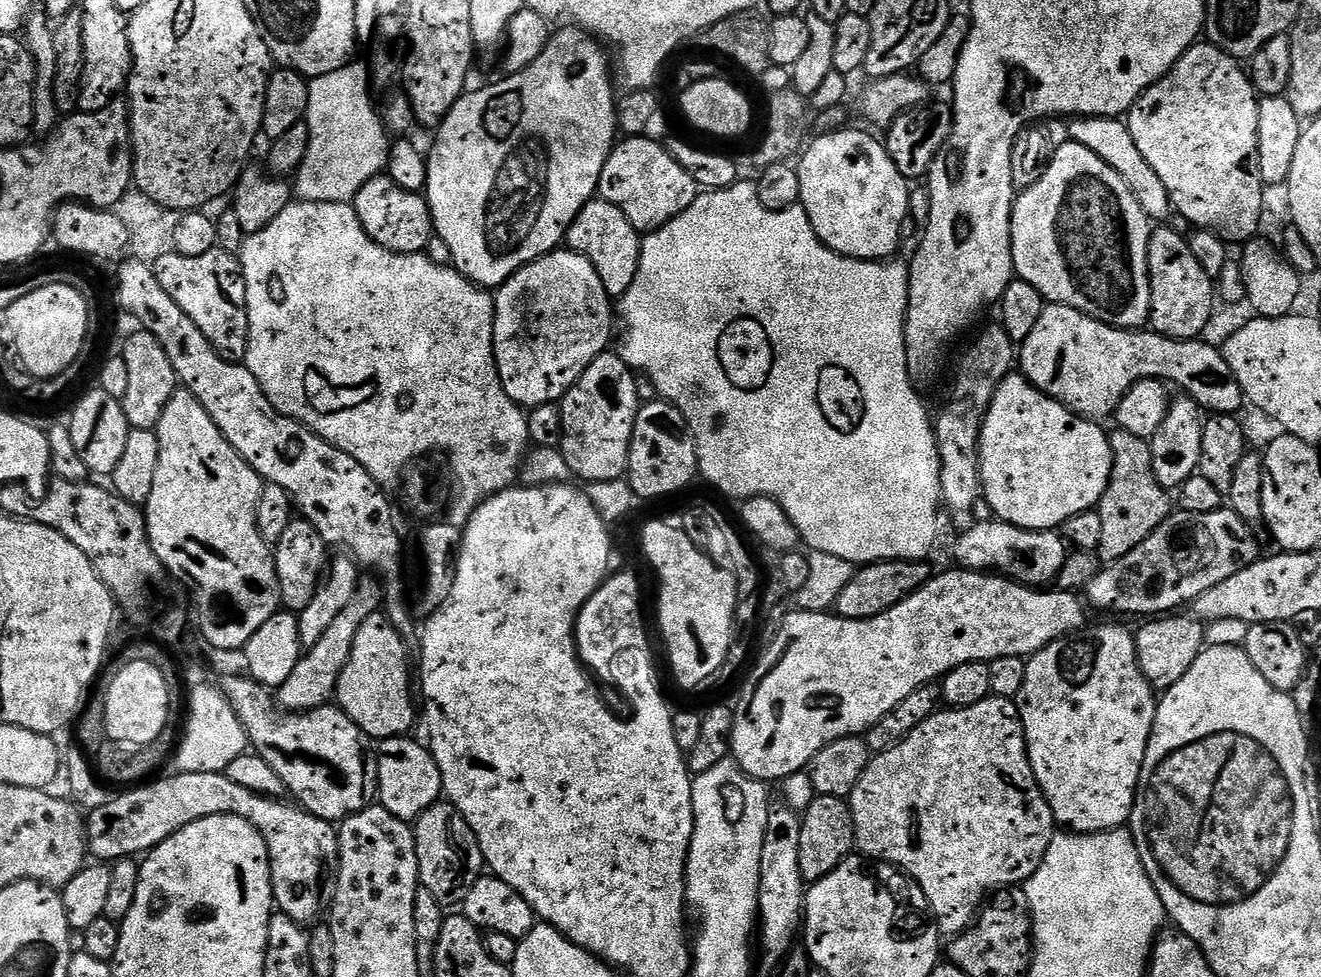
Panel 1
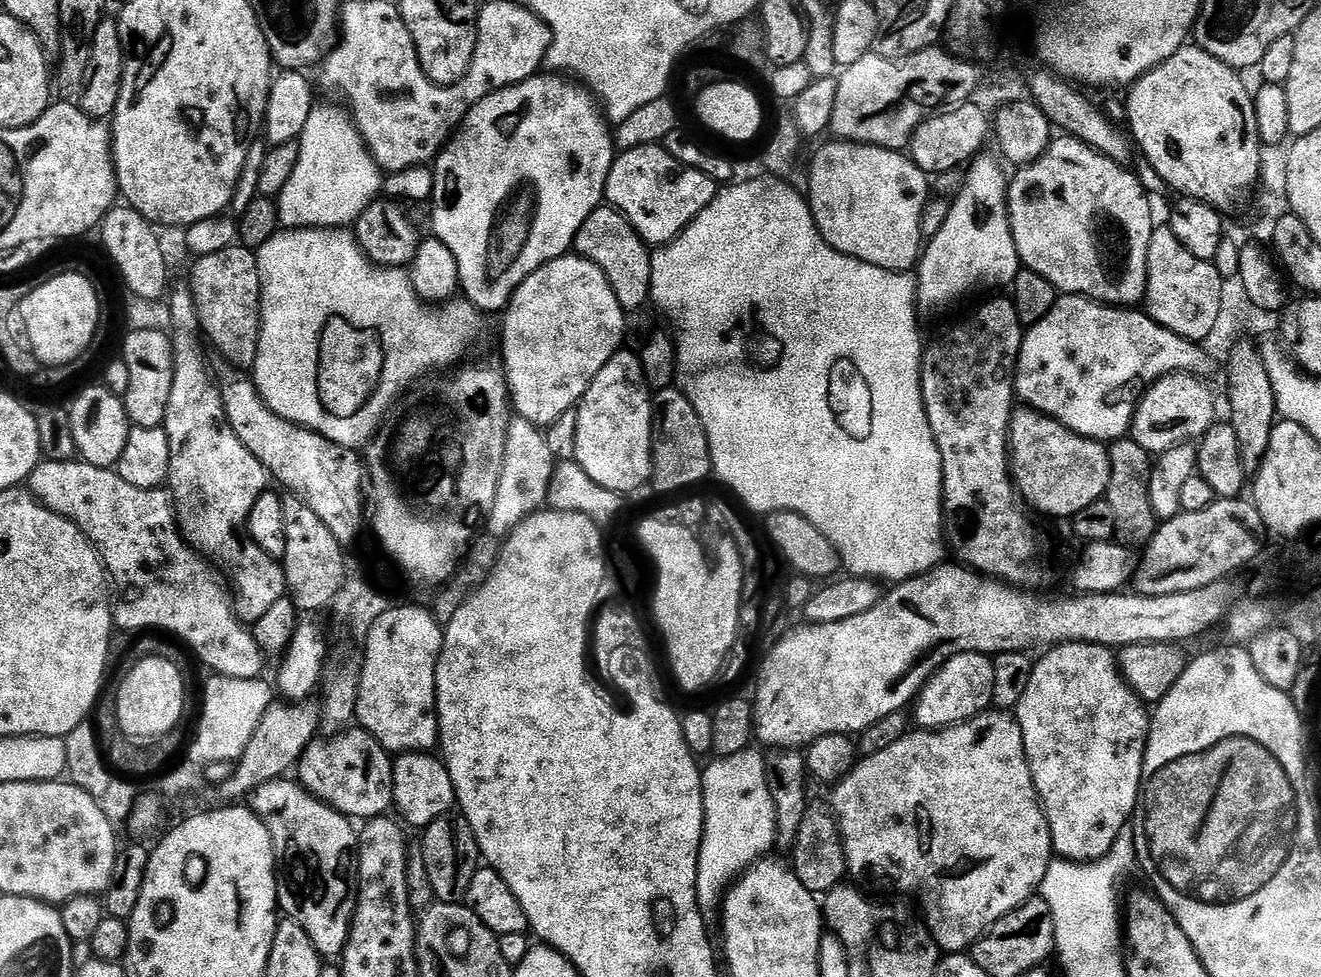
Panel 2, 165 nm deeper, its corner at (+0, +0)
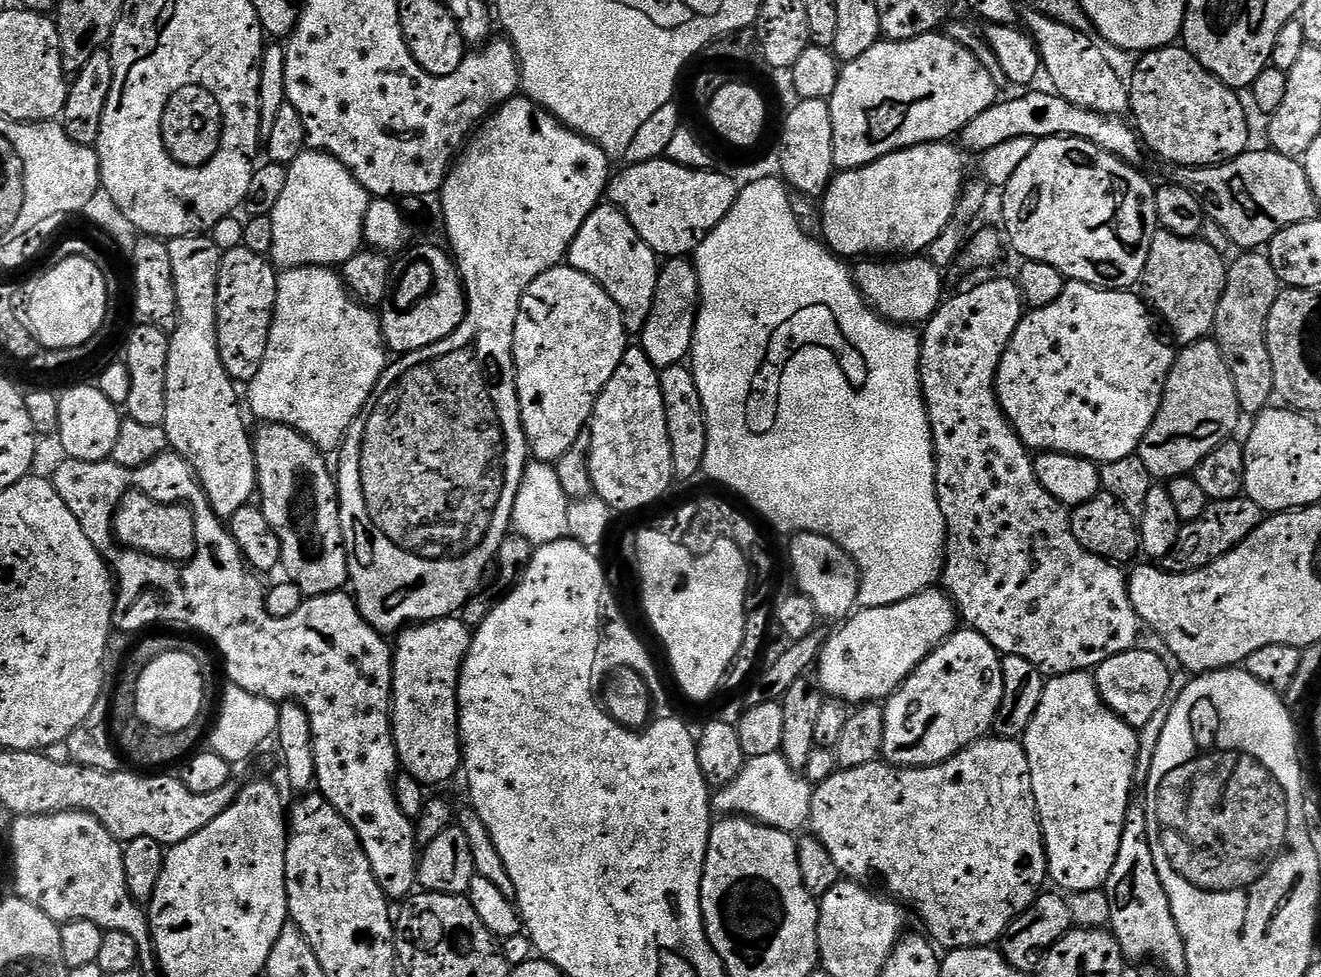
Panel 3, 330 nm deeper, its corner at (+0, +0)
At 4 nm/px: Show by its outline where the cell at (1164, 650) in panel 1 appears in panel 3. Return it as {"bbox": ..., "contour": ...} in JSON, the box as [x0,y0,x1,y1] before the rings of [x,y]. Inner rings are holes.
{"bbox":[1094,646,1172,730],"contour":[[[1137,646],[1129,652],[1114,654],[1114,658],[1106,658],[1106,662],[1094,669],[1096,689],[1102,702],[1131,728],[1143,730],[1156,715],[1161,715],[1162,709],[1169,703],[1168,691],[1172,688],[1172,672],[1168,669],[1169,661],[1161,656],[1148,648]]]}

